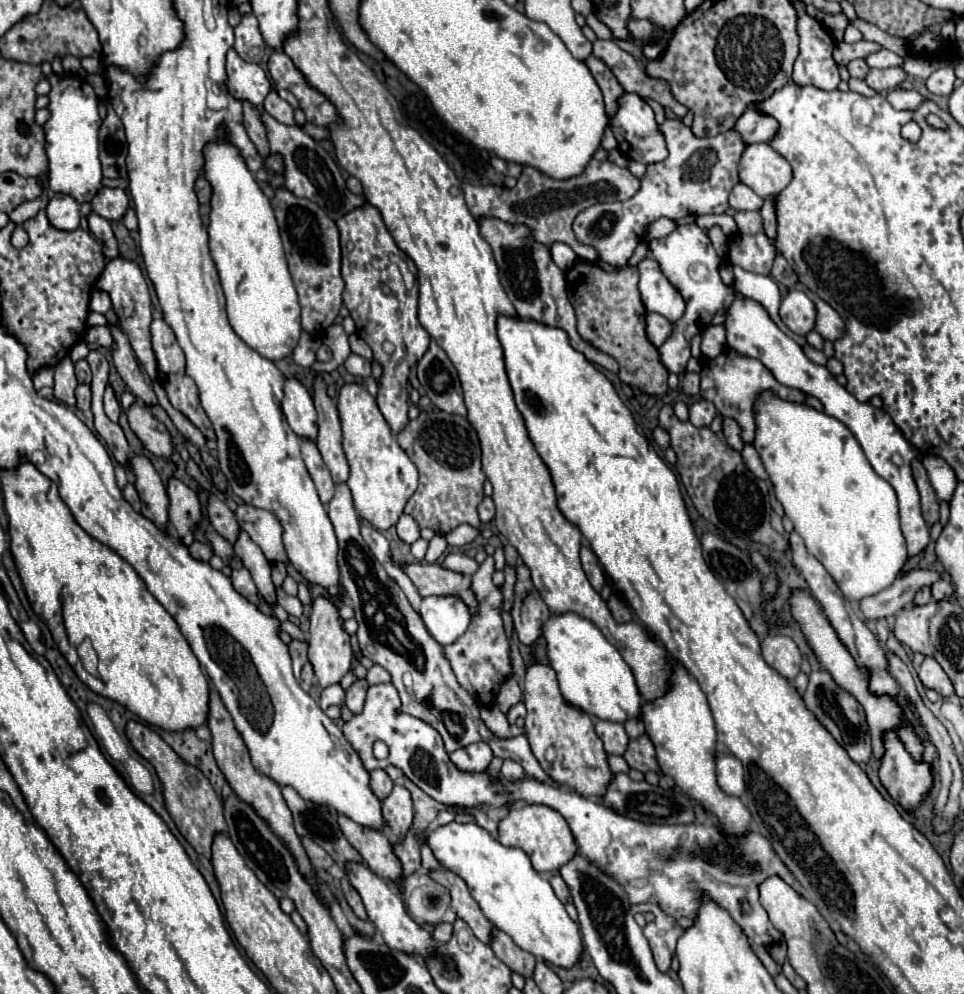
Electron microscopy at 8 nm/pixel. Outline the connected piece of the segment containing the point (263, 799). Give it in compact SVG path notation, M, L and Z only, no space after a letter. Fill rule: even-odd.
M210 689L210 703L208 703L208 729L212 731L212 749L214 749L214 757L216 757L216 763L220 767L220 771L224 773L226 781L230 783L230 787L238 793L238 797L242 797L242 801L254 805L256 813L270 825L270 829L274 829L274 833L278 833L278 837L282 837L282 841L286 841L286 845L290 847L292 855L296 857L296 863L302 871L302 875L314 885L314 879L312 879L312 865L304 853L304 847L300 843L300 837L294 833L294 825L292 825L292 813L286 805L286 801L282 799L282 793L280 793L280 785L266 777L266 775L260 775L252 761L250 761L250 753L240 737L240 733L236 731L234 727L234 721L230 717L230 713L226 711L222 699L218 697L218 691L216 689Z

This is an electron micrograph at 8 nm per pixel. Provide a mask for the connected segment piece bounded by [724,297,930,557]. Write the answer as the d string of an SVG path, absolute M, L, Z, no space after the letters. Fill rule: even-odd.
M736 297L734 305L730 307L724 327L726 327L726 343L732 351L736 351L742 357L758 359L774 375L774 379L780 381L782 385L798 389L804 395L816 397L824 405L826 415L836 417L854 433L854 437L862 445L864 455L870 461L870 465L874 467L874 471L882 479L886 479L898 495L900 523L902 523L902 533L908 543L908 557L920 555L930 543L930 533L928 533L928 525L920 511L920 493L916 489L912 469L910 469L916 449L914 449L914 445L910 445L904 439L900 429L890 419L890 415L882 409L876 409L870 403L860 403L854 395L850 395L842 385L836 383L834 375L826 367L812 363L804 355L802 347L798 343L794 343L788 335L784 335L774 325L774 321L770 321L770 315L766 313L766 309L762 309L762 305L758 305L756 301L746 301L742 297Z

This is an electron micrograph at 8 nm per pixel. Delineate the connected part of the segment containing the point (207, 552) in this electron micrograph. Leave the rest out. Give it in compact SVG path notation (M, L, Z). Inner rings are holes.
M194 541L194 543L188 547L188 551L190 551L190 555L192 555L194 559L198 559L198 561L208 561L208 559L212 557L212 549L210 549L210 545L206 545L206 543Z

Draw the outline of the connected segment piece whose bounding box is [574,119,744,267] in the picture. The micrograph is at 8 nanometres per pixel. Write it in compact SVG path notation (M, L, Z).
M666 119L660 125L664 135L668 157L658 163L646 165L646 175L640 179L640 189L634 197L620 203L602 203L584 209L574 219L574 233L578 241L594 245L600 259L612 267L628 265L636 245L644 239L646 225L658 217L682 219L688 215L724 213L730 209L728 195L738 179L738 159L744 151L744 143L734 131L720 133L716 137L694 137L690 127L684 127L680 119Z

